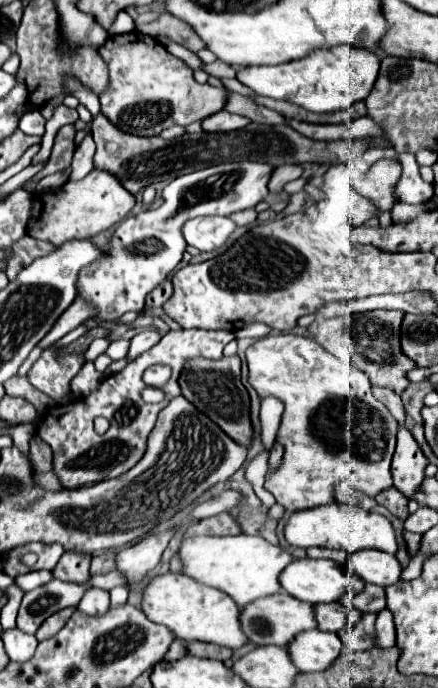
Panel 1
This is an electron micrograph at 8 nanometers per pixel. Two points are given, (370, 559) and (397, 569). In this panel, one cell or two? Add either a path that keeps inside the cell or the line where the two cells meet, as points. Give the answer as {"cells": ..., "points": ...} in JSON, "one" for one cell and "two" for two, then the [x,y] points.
{"cells":"one","points":[[383,570]]}

